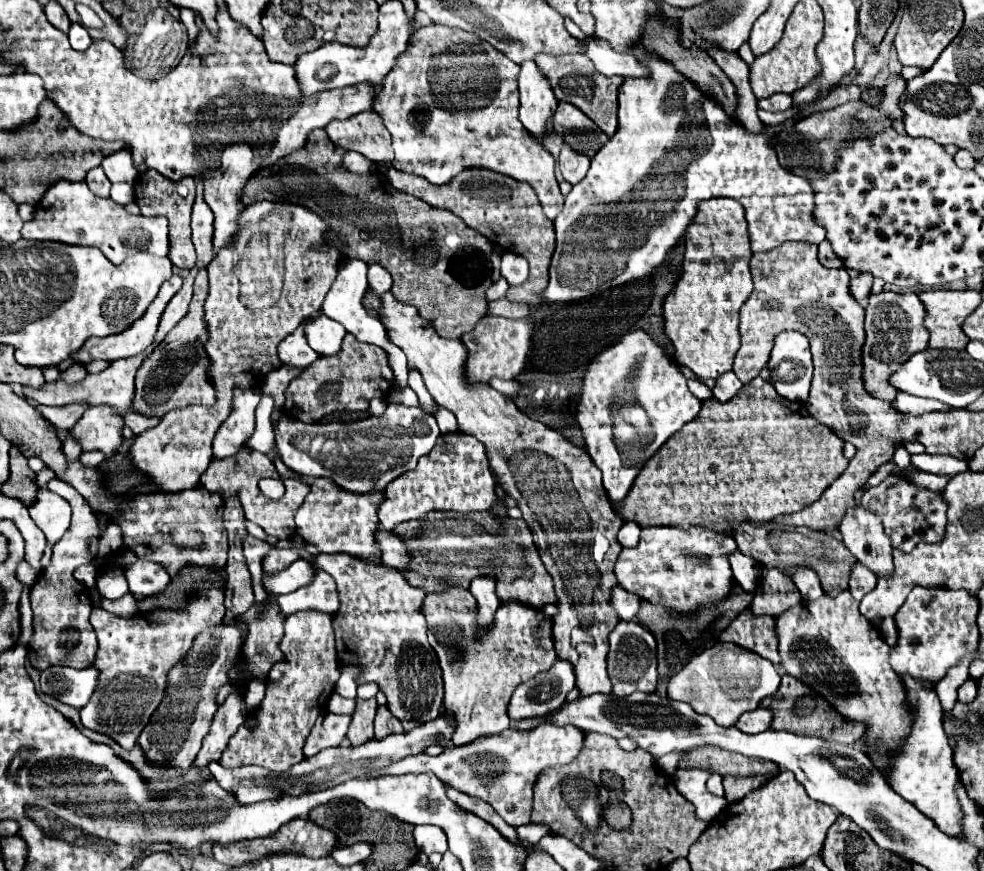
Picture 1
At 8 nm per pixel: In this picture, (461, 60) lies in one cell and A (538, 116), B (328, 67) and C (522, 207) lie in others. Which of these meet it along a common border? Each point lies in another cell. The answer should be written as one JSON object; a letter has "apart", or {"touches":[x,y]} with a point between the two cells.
{"A":{"touches":[518,111]},"B":{"touches":[397,58]},"C":{"touches":[534,192]}}

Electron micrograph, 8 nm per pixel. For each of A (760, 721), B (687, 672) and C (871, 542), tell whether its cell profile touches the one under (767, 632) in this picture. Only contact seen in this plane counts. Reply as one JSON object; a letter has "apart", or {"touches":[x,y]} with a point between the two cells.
{"A":"apart","B":{"touches":[751,651]},"C":"apart"}

